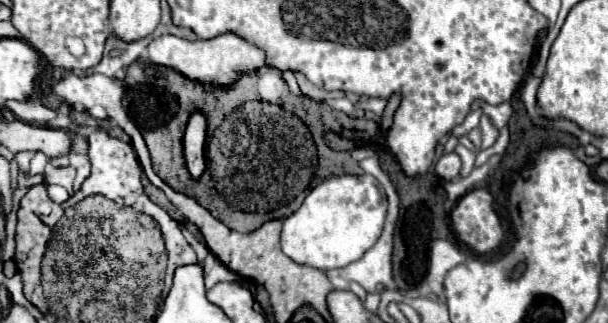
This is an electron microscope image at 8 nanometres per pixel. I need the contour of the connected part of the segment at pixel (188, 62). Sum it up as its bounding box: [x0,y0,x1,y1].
[147,32,265,86]

